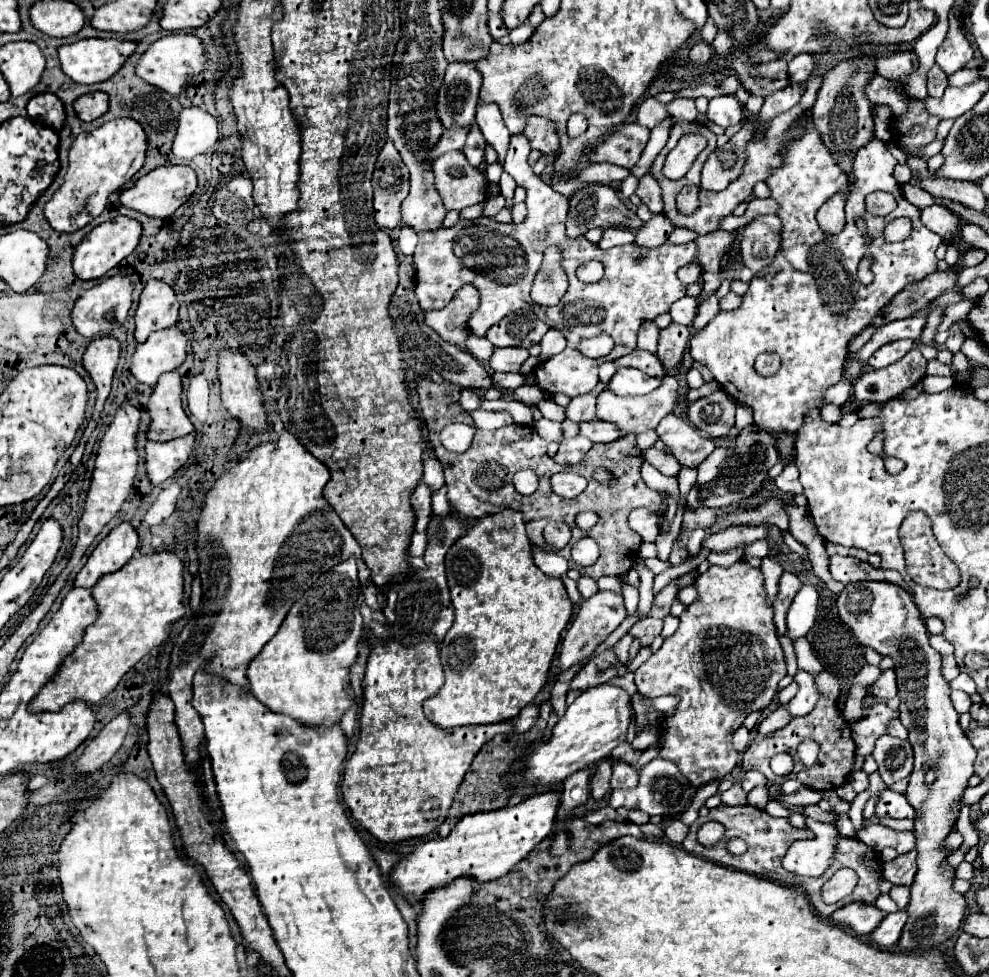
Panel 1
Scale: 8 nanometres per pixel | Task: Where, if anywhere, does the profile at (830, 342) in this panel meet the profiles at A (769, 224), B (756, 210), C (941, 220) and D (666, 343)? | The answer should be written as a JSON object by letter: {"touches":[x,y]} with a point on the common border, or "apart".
{"A":{"touches":[778,246]},"B":{"touches":[776,203]},"C":{"touches":[928,227]},"D":{"touches":[689,339]}}

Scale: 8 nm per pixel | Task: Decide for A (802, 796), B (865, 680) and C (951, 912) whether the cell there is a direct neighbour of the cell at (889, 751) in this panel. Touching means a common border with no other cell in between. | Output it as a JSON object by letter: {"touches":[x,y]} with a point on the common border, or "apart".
{"A":"apart","B":"apart","C":{"touches":[913,756]}}

